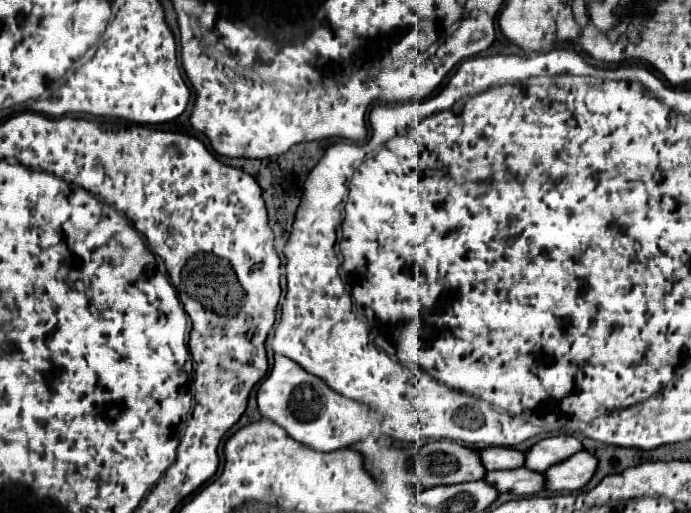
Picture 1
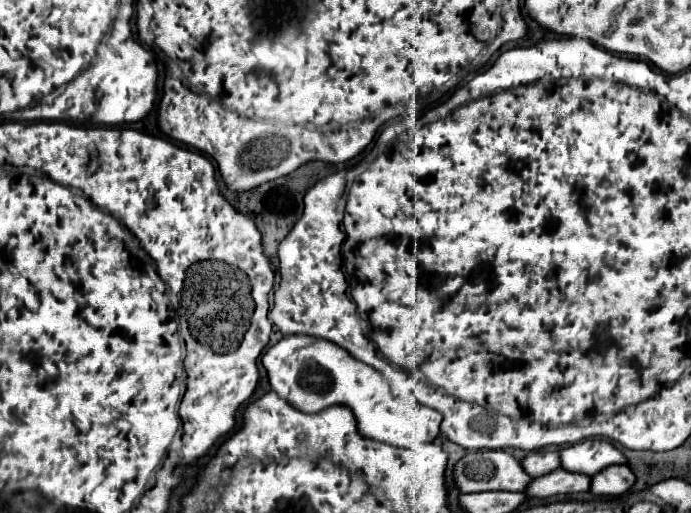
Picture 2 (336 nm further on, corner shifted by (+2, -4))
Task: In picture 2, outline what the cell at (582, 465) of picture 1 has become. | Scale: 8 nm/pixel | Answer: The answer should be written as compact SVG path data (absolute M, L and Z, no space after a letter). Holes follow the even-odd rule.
M609 465L591 477L589 491L595 495L623 495L635 483L635 475L627 465Z

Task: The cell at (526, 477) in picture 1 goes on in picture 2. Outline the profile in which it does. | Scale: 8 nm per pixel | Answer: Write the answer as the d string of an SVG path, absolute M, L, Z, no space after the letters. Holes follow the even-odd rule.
M555 469L547 475L531 479L529 487L525 487L527 497L553 497L553 495L571 495L571 493L581 493L589 489L589 475L579 475L579 473L569 473L565 469Z

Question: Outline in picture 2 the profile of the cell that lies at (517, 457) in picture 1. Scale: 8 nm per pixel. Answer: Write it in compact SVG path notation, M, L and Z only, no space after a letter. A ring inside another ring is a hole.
M533 451L521 459L521 465L525 467L525 473L531 477L541 477L545 473L551 473L557 469L559 463L559 453L551 451Z

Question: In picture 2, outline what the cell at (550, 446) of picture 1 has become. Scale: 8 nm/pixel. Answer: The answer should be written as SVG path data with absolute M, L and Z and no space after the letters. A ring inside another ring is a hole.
M587 439L575 443L571 447L565 447L559 455L561 455L563 469L573 473L583 473L583 475L595 475L597 471L609 465L627 463L623 453L603 439Z

